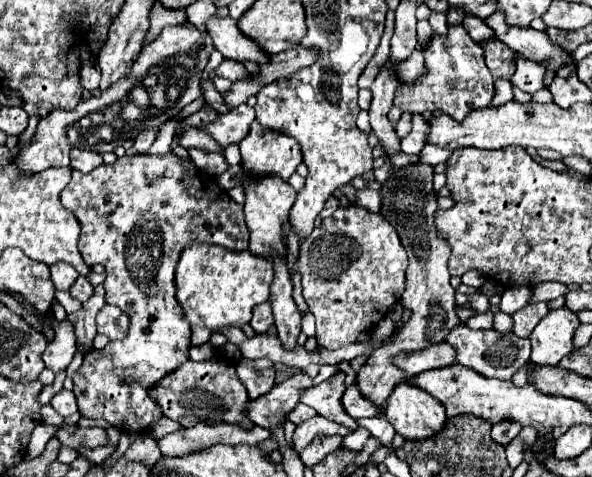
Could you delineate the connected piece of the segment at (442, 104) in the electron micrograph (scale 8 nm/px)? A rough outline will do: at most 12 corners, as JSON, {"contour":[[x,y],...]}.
{"contour":[[462,25],[432,33],[424,69],[398,87],[404,113],[464,121],[488,107],[492,75]]}

